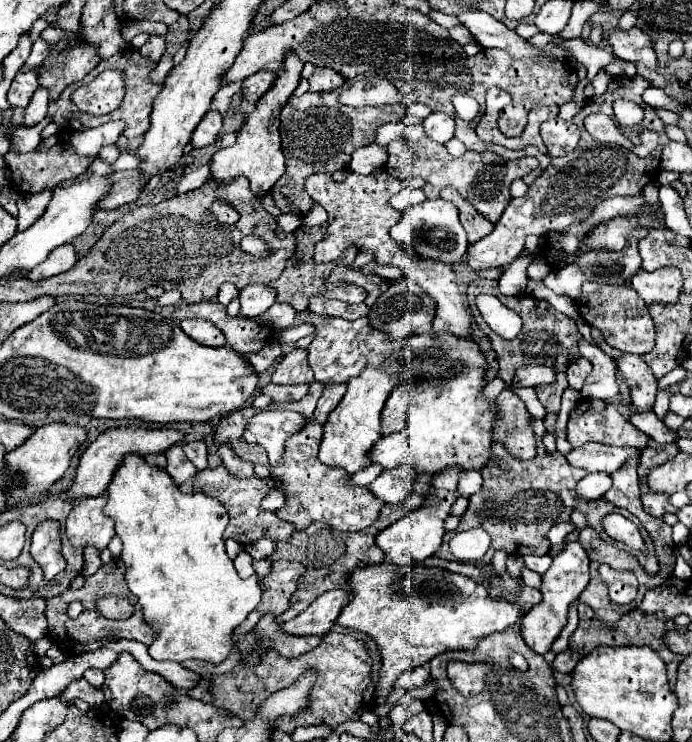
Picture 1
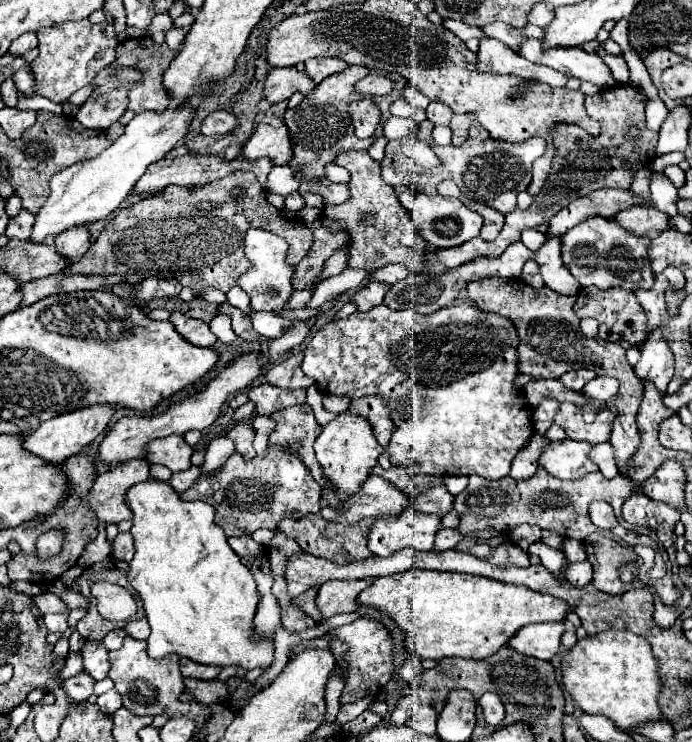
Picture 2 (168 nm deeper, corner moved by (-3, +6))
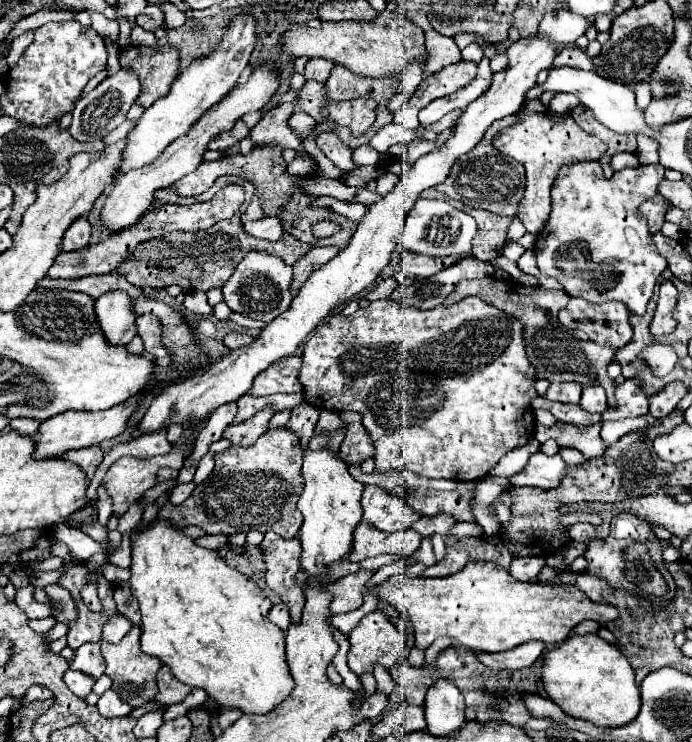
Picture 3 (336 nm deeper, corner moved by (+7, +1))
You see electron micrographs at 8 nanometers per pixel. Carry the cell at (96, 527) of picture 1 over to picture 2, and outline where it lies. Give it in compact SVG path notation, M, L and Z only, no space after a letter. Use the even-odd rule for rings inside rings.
M133 460L111 468L95 478L89 492L89 508L95 512L97 522L119 524L131 518L131 510L125 504L125 492L131 484L149 478L149 462Z

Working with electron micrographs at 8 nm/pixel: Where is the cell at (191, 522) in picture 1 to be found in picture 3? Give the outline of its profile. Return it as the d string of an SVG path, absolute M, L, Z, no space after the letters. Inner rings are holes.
M167 521L151 523L133 533L131 593L141 609L141 651L159 657L173 675L185 685L207 691L207 697L223 709L239 709L241 713L269 713L295 687L285 661L285 633L269 621L273 603L263 591L241 571L227 567L217 551L197 547L187 535L171 527Z

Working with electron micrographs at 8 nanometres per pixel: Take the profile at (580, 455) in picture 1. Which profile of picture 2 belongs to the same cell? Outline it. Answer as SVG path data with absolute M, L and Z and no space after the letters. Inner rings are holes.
M569 438L563 442L551 442L539 458L539 466L561 480L577 480L585 476L585 472L597 472L597 464L589 458L591 448L593 444L589 442Z

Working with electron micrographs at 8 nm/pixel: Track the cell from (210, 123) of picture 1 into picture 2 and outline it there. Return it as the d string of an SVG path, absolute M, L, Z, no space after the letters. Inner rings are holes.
M217 110L217 112L211 112L203 124L201 124L201 134L205 136L217 136L217 134L227 134L231 132L233 128L237 126L237 120L225 112L225 110Z

